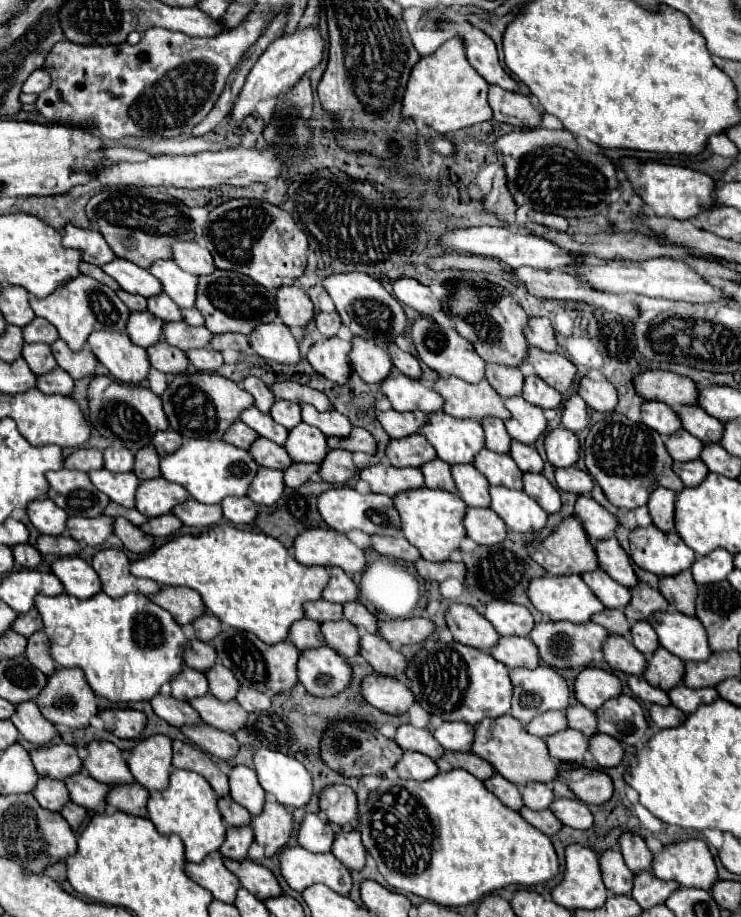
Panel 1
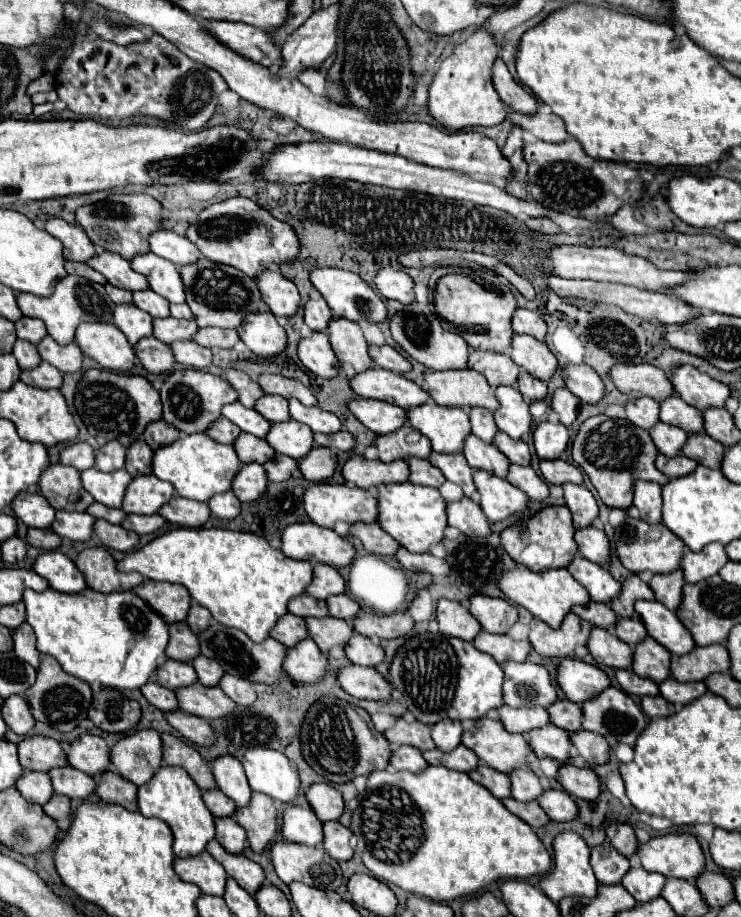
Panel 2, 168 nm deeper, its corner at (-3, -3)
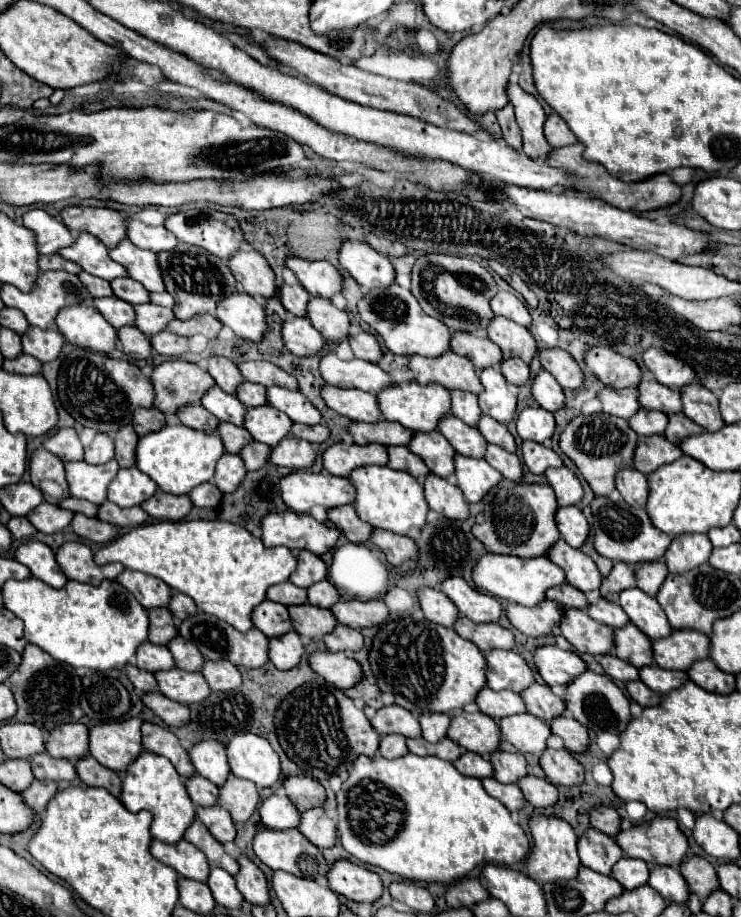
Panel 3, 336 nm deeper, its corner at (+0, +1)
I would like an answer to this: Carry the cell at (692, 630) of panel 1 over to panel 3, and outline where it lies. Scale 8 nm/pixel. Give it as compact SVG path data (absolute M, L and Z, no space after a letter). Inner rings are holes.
M625 589L619 605L629 615L631 623L637 625L649 639L663 639L671 635L671 625L655 597L649 597L641 589Z

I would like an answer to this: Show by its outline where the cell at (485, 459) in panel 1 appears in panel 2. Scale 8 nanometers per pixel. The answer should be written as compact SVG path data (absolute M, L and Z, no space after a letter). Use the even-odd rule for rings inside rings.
M472 433L468 441L464 441L464 457L472 469L484 469L498 477L506 477L504 473L508 473L508 457L504 457L504 453L500 453L494 445L476 439Z

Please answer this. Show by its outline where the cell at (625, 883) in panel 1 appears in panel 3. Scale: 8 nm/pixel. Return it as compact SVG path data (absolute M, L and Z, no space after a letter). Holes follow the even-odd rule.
M587 829L583 837L579 837L577 847L581 863L601 875L611 875L611 867L623 857L623 851L615 839L597 829Z

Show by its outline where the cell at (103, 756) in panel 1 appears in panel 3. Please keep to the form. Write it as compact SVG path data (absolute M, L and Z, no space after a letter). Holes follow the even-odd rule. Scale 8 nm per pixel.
M67 723L51 731L47 741L47 753L51 757L77 761L89 755L89 729L83 723Z

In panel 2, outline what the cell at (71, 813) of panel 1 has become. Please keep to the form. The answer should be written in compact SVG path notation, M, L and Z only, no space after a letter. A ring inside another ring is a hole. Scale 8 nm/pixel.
M56 793L50 797L50 801L46 801L46 803L42 805L42 809L44 809L44 813L50 815L52 819L66 819L66 817L70 817L70 813L72 813L70 799L64 797L64 795L56 795Z

